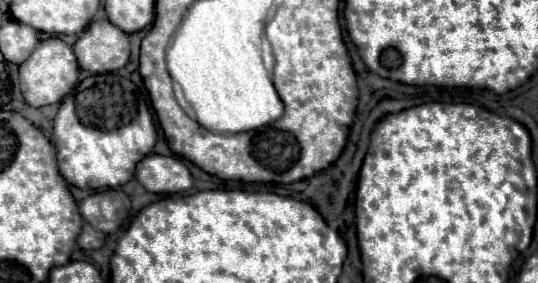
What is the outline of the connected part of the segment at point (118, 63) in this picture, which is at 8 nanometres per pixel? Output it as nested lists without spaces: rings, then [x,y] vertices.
[[[103,18],[81,34],[73,50],[83,70],[93,74],[115,72],[129,62],[129,36]]]

